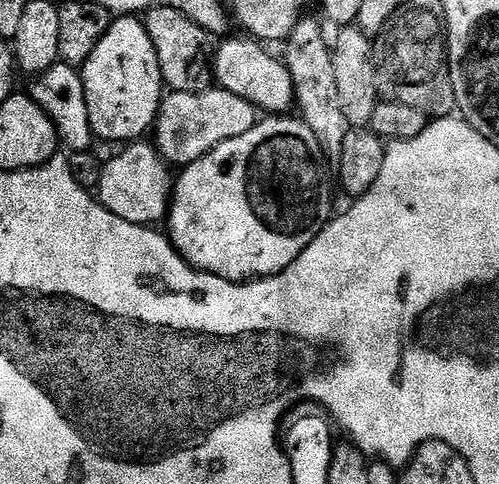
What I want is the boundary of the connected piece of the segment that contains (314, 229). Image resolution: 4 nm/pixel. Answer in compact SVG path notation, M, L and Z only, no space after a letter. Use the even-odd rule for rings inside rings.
M267 117L264 121L256 122L253 129L241 133L241 137L233 137L221 145L217 145L205 157L201 157L196 163L191 163L182 168L180 177L178 176L177 184L173 189L173 196L169 208L169 238L171 244L175 246L176 251L187 260L191 266L196 267L199 271L207 271L211 275L221 277L229 283L246 283L256 279L266 280L273 275L280 275L281 272L307 248L314 239L321 234L323 228L331 222L333 212L331 212L331 174L332 166L327 162L327 155L324 147L314 130L309 127L302 118L287 119L291 117Z

